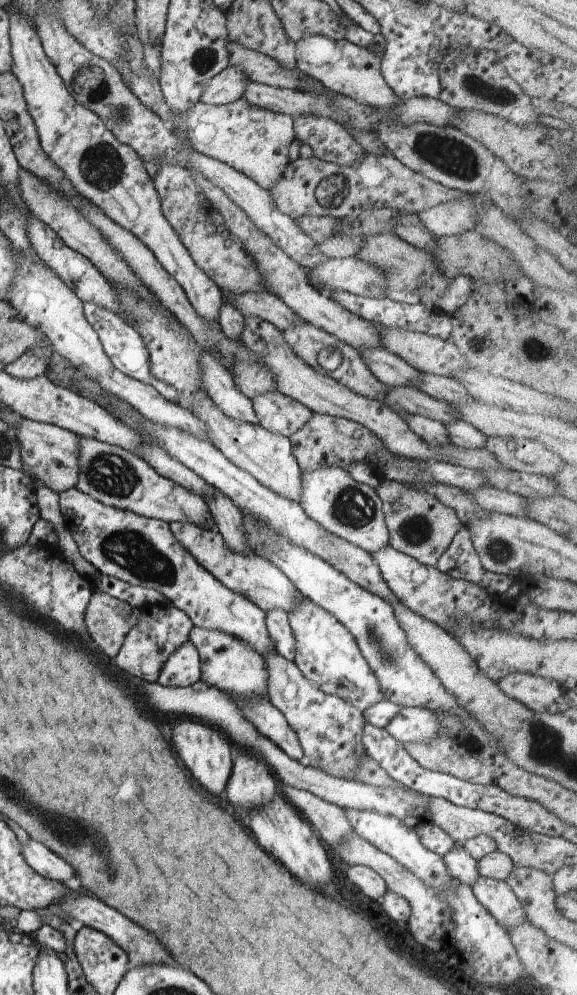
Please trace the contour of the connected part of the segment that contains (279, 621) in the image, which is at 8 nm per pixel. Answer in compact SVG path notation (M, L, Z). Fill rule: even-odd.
M274 608L266 611L266 630L273 640L275 650L282 655L285 660L292 661L295 658L296 640L292 634L292 628L285 610Z

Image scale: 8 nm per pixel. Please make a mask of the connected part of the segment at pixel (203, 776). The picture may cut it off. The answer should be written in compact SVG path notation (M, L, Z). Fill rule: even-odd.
M182 717L182 722L174 726L174 748L178 758L192 772L194 780L212 794L220 794L225 790L232 770L232 744L223 733L207 723L192 718Z

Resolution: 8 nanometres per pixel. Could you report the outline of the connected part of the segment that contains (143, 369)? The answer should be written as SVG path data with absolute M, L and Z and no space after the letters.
M83 302L83 313L86 320L88 320L98 333L106 356L108 356L112 364L114 364L120 372L154 386L166 400L178 404L178 392L176 392L176 388L152 376L150 372L150 354L148 348L146 348L142 336L136 332L136 329L132 325L129 325L128 322L121 316L118 316L118 314L114 314L112 310L106 310L106 308L102 308L102 306L94 304L94 302Z

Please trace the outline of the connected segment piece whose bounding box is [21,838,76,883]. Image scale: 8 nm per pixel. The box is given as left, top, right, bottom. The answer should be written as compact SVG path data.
M28 840L21 844L22 854L30 865L40 876L47 879L57 880L64 883L74 876L76 872L72 865L58 856L52 849L44 846L40 841Z

